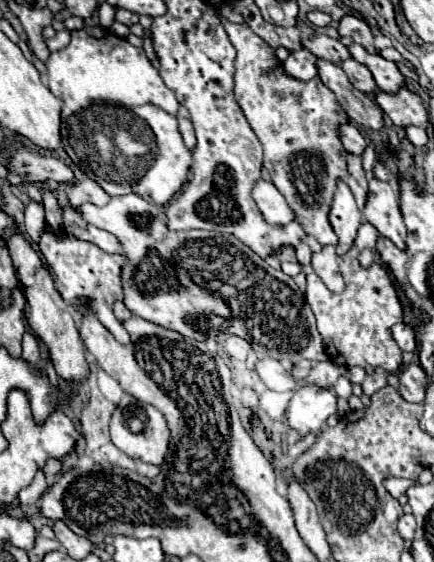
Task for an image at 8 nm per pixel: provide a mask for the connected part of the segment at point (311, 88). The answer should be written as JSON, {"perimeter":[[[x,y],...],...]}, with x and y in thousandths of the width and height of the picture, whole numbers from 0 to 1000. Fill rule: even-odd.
{"perimeter":[[[509,30],[509,37],[546,91],[541,176],[546,176],[551,190],[560,194],[578,230],[588,233],[588,240],[597,244],[601,258],[606,258],[606,294],[624,308],[629,329],[657,351],[661,365],[680,379],[680,393],[698,404],[698,411],[707,418],[726,422],[740,436],[776,436],[781,425],[758,397],[758,375],[763,375],[767,347],[776,336],[776,322],[800,311],[800,286],[795,286],[800,269],[781,247],[781,226],[804,219],[800,201],[776,183],[772,165],[763,165],[763,158],[753,158],[735,137],[694,144],[694,141],[661,133],[652,109],[643,109],[634,98],[634,87],[624,87],[624,80],[615,80],[597,62],[588,62],[569,41],[546,44],[546,41],[523,37],[518,30]],[[684,319],[694,322],[694,340],[680,333]]]}

